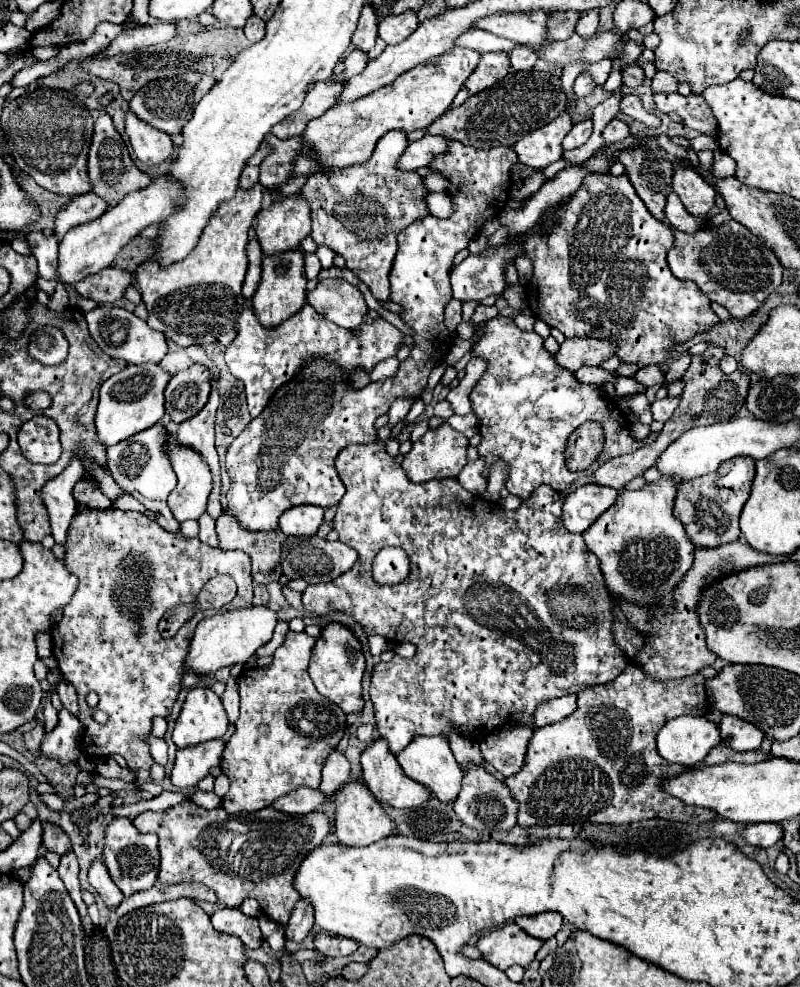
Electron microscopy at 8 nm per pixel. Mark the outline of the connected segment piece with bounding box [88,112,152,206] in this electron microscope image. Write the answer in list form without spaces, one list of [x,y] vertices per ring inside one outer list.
[[[100,112],[98,120],[94,122],[94,134],[92,134],[92,144],[90,144],[90,152],[88,152],[88,178],[92,182],[92,192],[98,194],[100,198],[104,198],[108,202],[108,206],[122,202],[122,198],[126,194],[142,190],[152,182],[152,178],[146,172],[138,170],[136,164],[132,162],[122,136],[114,128],[112,118],[106,112]]]

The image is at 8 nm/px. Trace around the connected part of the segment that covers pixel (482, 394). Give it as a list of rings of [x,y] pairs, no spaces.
[[[496,316],[486,324],[486,334],[484,338],[474,346],[472,354],[476,356],[484,356],[488,360],[488,368],[486,372],[480,376],[480,380],[476,382],[474,390],[470,392],[470,400],[472,400],[472,408],[480,420],[480,436],[482,442],[478,446],[478,454],[482,458],[486,458],[488,464],[492,464],[496,458],[502,458],[508,462],[510,466],[510,476],[506,480],[506,488],[510,494],[526,500],[538,486],[548,484],[552,486],[552,490],[556,492],[564,492],[572,486],[574,480],[582,478],[582,476],[590,476],[592,470],[584,470],[584,472],[568,472],[566,464],[564,464],[564,446],[566,446],[566,438],[570,436],[570,432],[580,426],[586,420],[598,420],[602,422],[602,426],[606,428],[608,434],[608,446],[602,452],[602,458],[596,460],[594,470],[598,466],[602,466],[604,462],[608,462],[610,458],[622,456],[622,454],[630,454],[634,450],[638,450],[640,446],[652,442],[656,438],[656,434],[650,434],[644,442],[636,442],[630,436],[628,430],[628,420],[624,418],[624,414],[612,406],[612,402],[600,392],[600,388],[596,384],[582,384],[576,380],[576,376],[558,366],[554,356],[546,352],[544,348],[544,340],[542,336],[538,336],[536,332],[522,332],[516,328],[512,318],[504,318],[504,316]]]

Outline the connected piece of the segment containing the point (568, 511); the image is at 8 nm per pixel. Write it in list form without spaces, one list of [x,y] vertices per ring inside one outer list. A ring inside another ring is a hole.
[[[584,484],[576,488],[564,500],[564,514],[562,514],[564,526],[570,532],[582,534],[586,528],[594,524],[594,520],[604,510],[608,510],[614,504],[616,496],[618,492],[614,488],[602,484]]]

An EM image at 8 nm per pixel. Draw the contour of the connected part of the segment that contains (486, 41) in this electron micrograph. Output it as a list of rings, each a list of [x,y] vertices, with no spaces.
[[[472,30],[472,32],[466,32],[460,36],[458,44],[456,46],[464,46],[464,48],[472,48],[480,54],[484,52],[496,52],[496,50],[502,50],[502,52],[510,52],[516,44],[512,40],[506,40],[506,38],[500,38],[500,36],[494,36],[486,30]]]

